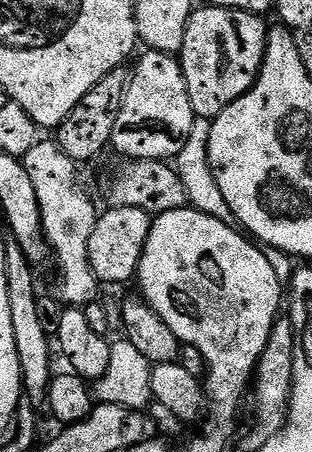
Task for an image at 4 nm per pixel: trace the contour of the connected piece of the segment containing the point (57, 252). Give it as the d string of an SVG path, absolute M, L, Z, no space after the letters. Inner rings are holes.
M40 140L22 158L41 205L42 227L59 267L60 300L68 306L84 307L98 300L99 282L89 265L89 239L99 216L84 187L78 182L78 164L59 147L58 142Z

